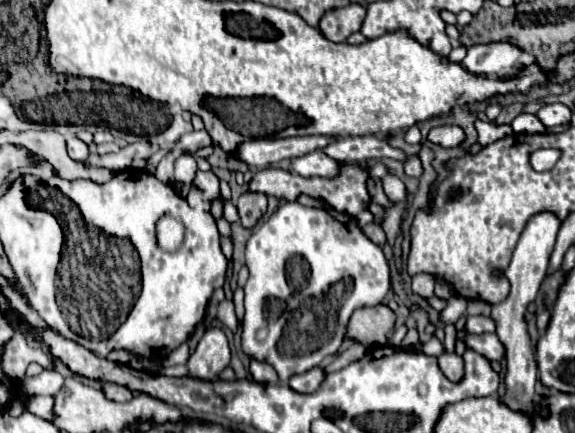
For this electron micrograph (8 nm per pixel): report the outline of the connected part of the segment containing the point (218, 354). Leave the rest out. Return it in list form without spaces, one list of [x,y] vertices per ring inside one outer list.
[[[210,328],[202,336],[196,352],[188,360],[190,376],[202,380],[214,380],[218,372],[228,366],[230,362],[230,348],[228,338],[222,328]]]

